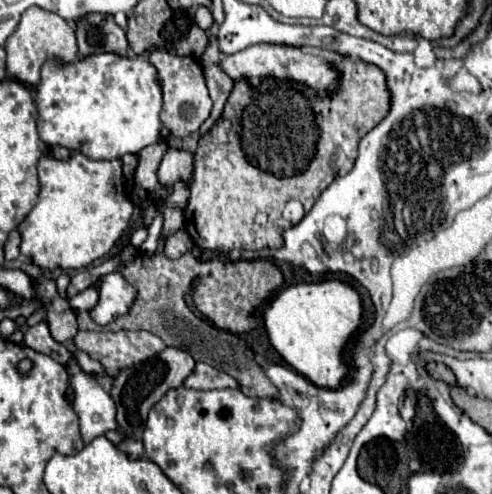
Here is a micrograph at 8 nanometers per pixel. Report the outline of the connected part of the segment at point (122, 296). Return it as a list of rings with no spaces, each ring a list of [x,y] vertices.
[[[110,272],[100,278],[98,302],[90,310],[90,316],[96,324],[106,326],[116,318],[128,314],[136,298],[138,290],[126,278],[120,272]]]

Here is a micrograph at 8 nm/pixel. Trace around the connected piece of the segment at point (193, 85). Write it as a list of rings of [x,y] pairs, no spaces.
[[[152,50],[150,52],[150,64],[158,70],[158,80],[162,86],[162,112],[160,112],[160,122],[162,122],[162,138],[166,142],[176,140],[176,138],[186,138],[192,132],[196,132],[202,122],[210,116],[212,110],[212,100],[208,96],[208,88],[204,82],[202,74],[202,64],[196,58],[190,56],[174,56],[164,50]]]

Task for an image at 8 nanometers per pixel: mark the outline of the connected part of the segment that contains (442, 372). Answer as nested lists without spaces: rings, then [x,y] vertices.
[[[430,362],[430,364],[428,364],[428,372],[430,372],[430,376],[432,376],[432,378],[444,380],[444,382],[448,382],[450,386],[454,386],[454,374],[452,374],[446,366],[440,366],[440,364]]]

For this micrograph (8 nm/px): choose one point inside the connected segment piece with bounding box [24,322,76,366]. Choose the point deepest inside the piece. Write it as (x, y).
(38, 338)

